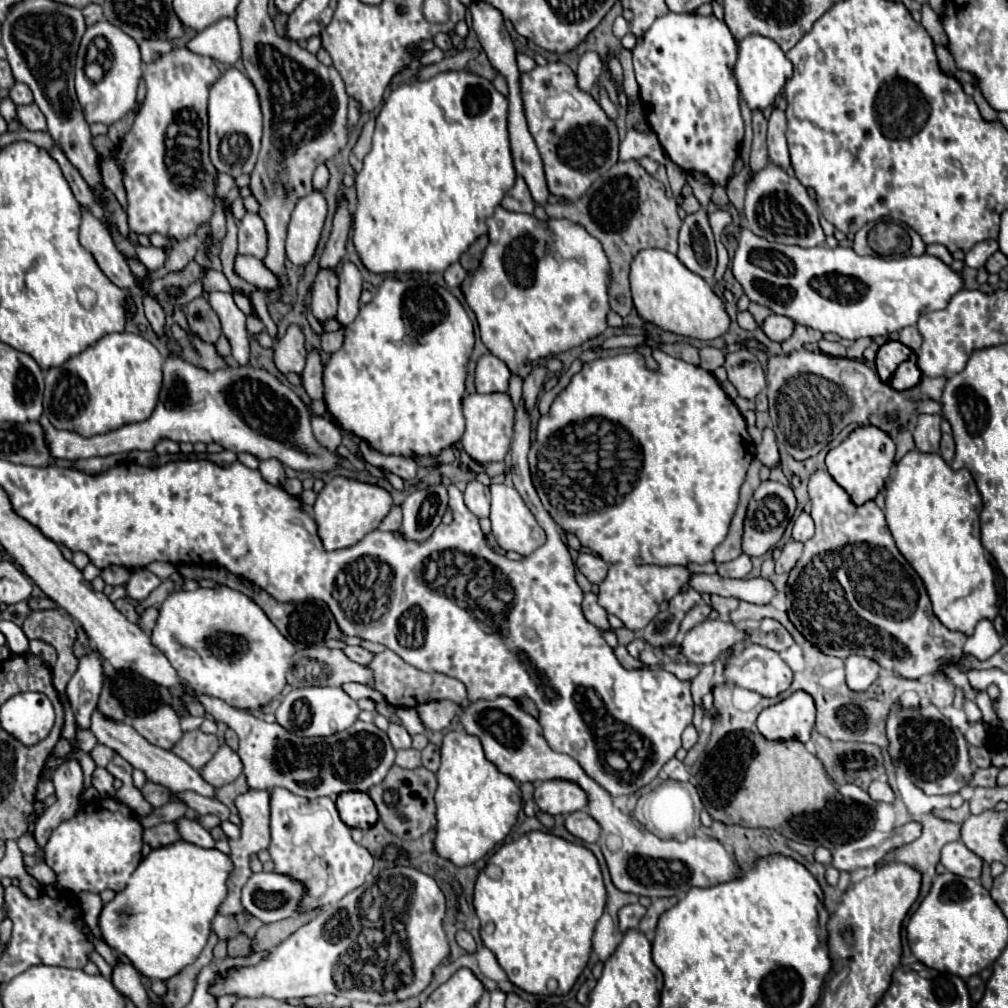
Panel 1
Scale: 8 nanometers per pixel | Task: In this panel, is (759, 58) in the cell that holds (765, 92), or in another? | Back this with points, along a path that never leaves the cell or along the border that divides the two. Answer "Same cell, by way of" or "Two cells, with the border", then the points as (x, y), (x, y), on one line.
Same cell, by way of (760, 75)

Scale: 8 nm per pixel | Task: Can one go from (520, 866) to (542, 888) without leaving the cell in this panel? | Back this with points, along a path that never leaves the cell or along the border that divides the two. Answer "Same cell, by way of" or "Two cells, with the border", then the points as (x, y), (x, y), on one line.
Same cell, by way of (531, 867)

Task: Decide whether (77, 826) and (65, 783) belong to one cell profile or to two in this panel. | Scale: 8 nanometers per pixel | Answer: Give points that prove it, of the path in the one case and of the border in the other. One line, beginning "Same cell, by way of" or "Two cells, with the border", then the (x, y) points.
Two cells, with the border (45, 861), (44, 849), (50, 840), (50, 835), (62, 821), (74, 817), (81, 804)

